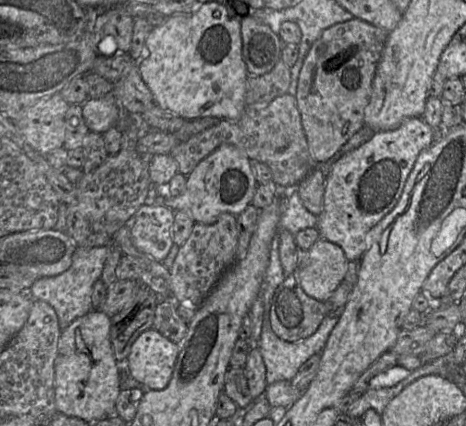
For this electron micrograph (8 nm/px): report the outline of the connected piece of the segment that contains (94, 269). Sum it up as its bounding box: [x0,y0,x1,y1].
[26,245,109,331]

